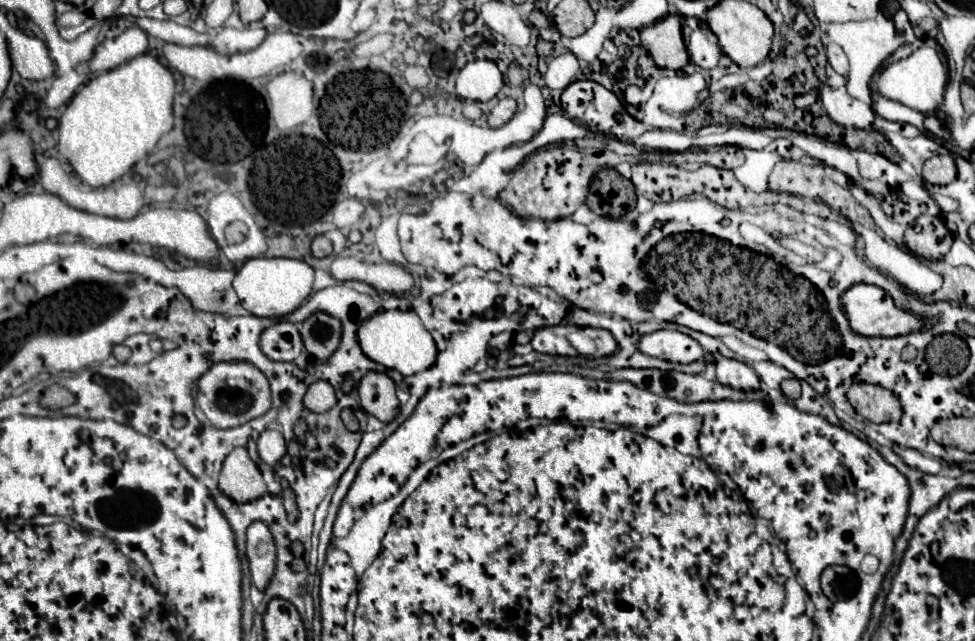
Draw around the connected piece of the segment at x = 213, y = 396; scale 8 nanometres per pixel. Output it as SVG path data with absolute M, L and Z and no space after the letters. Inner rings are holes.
M218 362L198 378L194 400L214 428L234 428L270 410L270 386L264 374L248 362Z

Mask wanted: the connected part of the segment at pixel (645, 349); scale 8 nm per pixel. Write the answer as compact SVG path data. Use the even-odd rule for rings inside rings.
M656 330L652 334L644 334L638 342L638 350L654 358L682 364L702 358L702 346L676 330Z

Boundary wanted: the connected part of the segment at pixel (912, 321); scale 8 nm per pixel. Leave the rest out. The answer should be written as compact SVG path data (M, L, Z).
M872 284L852 286L850 290L844 292L842 302L844 302L844 312L848 314L852 330L862 336L904 336L904 334L928 328L928 322L922 316L898 308L896 302L882 288Z

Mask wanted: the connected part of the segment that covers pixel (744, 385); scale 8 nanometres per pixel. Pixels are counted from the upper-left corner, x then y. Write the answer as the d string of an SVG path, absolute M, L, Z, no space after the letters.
M720 356L716 358L714 368L716 368L716 378L720 384L736 386L738 390L760 388L760 378L756 378L756 372L746 362Z

